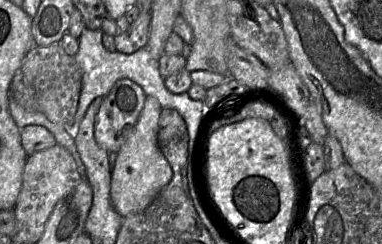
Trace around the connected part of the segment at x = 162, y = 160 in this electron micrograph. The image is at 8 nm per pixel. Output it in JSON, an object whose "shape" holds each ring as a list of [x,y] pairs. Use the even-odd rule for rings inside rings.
{"shape":[[[147,96],[135,126],[116,153],[111,169],[110,200],[122,218],[146,209],[172,179],[172,168],[157,142],[161,110],[157,99]]]}

